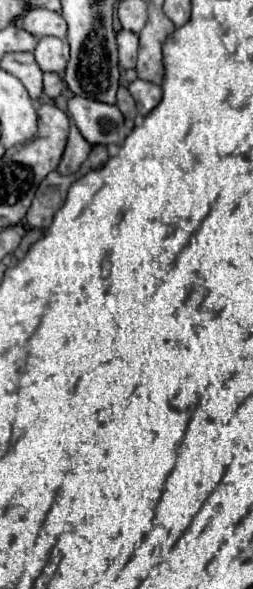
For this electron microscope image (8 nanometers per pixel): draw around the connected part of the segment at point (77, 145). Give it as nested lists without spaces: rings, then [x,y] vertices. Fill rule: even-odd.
[[[72,124],[70,126],[70,134],[68,134],[68,144],[66,144],[66,150],[64,150],[64,156],[60,160],[60,166],[58,166],[58,172],[68,176],[68,174],[74,174],[80,164],[88,158],[92,146],[80,136],[78,128]]]

